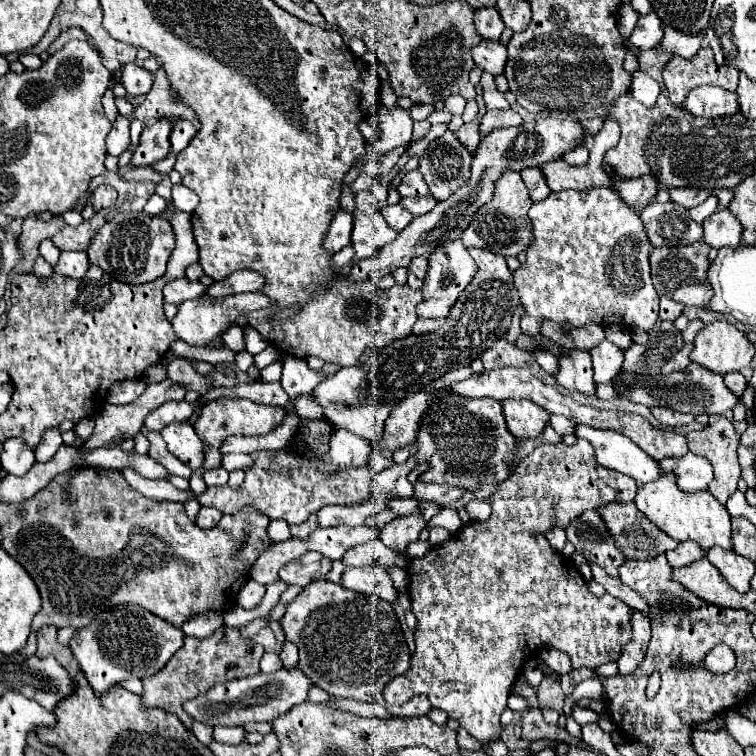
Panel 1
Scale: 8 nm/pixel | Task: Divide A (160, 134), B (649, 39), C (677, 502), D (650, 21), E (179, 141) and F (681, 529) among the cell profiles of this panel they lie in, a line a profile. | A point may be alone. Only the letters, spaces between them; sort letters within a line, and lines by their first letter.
A
B D
C F
E

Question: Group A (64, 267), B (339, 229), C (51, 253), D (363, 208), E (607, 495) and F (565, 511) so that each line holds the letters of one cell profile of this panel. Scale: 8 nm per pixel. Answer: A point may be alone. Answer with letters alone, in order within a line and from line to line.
A
B
C
D
E F

